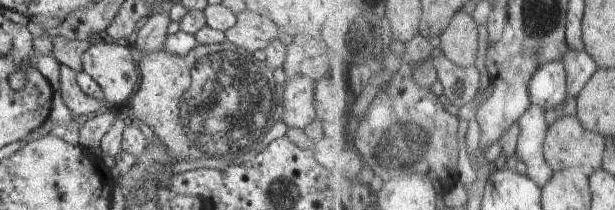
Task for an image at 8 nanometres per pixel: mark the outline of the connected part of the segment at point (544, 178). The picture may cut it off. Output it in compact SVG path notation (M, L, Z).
M534 103L518 123L522 127L517 152L519 159L528 165L529 176L546 186L557 175L554 166L546 159L546 144L552 127L548 109Z

